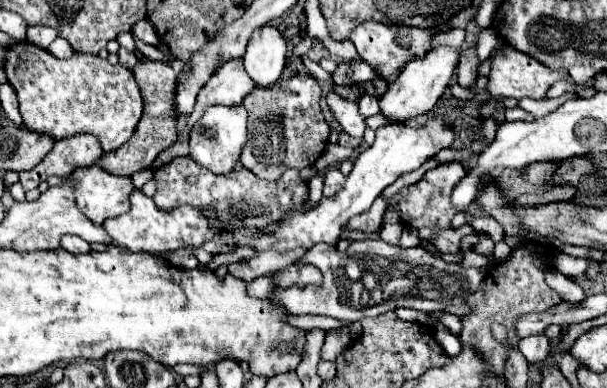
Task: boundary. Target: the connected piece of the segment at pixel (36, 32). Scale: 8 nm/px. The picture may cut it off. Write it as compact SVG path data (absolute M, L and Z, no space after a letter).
M44 25L28 27L28 41L42 47L42 49L46 49L56 37L58 37L56 29L50 29L50 27L44 27Z

